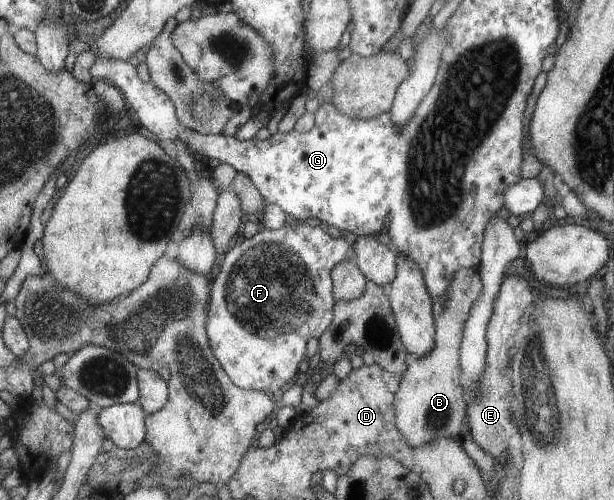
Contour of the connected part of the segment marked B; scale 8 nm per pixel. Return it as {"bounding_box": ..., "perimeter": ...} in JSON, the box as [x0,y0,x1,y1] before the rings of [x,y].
{"bounding_box":[393,268,483,446],"perimeter":[[[459,268],[452,275],[447,293],[432,298],[432,315],[435,317],[435,345],[428,354],[405,356],[406,368],[393,398],[396,429],[411,446],[432,442],[437,438],[457,437],[467,414],[465,389],[460,384],[460,343],[463,341],[464,323],[473,302],[480,297],[483,284],[479,271]]]}

